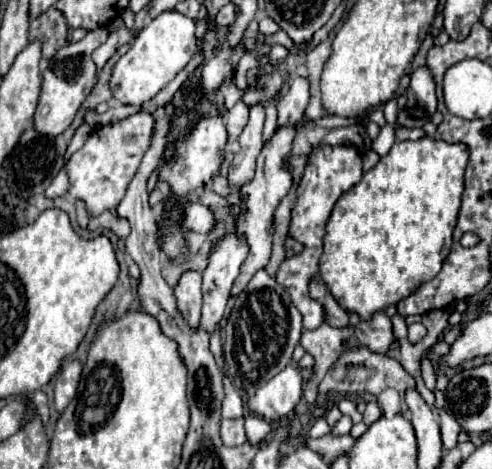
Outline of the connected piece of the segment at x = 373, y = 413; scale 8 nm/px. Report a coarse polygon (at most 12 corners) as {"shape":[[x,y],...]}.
{"shape":[[369,402],[363,412],[363,422],[371,426],[379,416],[377,402]]}

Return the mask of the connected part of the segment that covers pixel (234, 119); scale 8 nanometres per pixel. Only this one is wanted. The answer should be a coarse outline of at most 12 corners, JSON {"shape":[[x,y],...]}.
{"shape":[[239,100],[227,112],[227,134],[233,144],[249,120],[249,108]]}

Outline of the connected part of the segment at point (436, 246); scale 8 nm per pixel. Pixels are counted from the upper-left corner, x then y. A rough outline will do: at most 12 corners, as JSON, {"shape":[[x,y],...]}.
{"shape":[[395,142],[337,200],[319,272],[361,318],[439,274],[469,150]]}

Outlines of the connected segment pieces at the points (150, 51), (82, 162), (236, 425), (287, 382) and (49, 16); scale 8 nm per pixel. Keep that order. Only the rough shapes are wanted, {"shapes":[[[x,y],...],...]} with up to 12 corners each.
{"shapes":[[[165,10],[113,68],[111,92],[141,106],[197,52],[195,20]],[[151,114],[91,132],[67,162],[69,196],[115,208],[151,144]],[[243,416],[221,422],[227,446],[247,440]],[[287,366],[255,396],[249,408],[277,422],[301,400],[303,378]],[[49,8],[31,20],[29,38],[51,58],[67,44],[67,20]]]}

